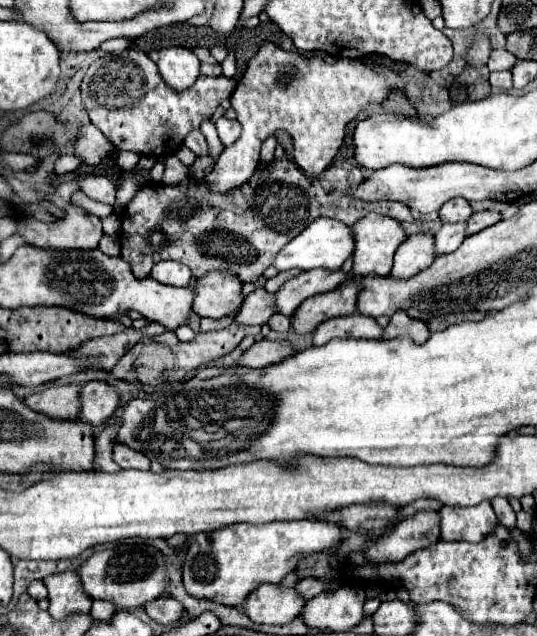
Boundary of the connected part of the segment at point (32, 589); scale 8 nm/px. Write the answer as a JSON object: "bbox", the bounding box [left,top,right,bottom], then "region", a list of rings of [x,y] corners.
{"bbox":[27,581,47,601],"region":[[[33,581],[33,583],[27,587],[27,593],[29,593],[29,597],[33,597],[35,601],[41,601],[41,599],[47,597],[47,589],[45,589],[43,581]]]}

